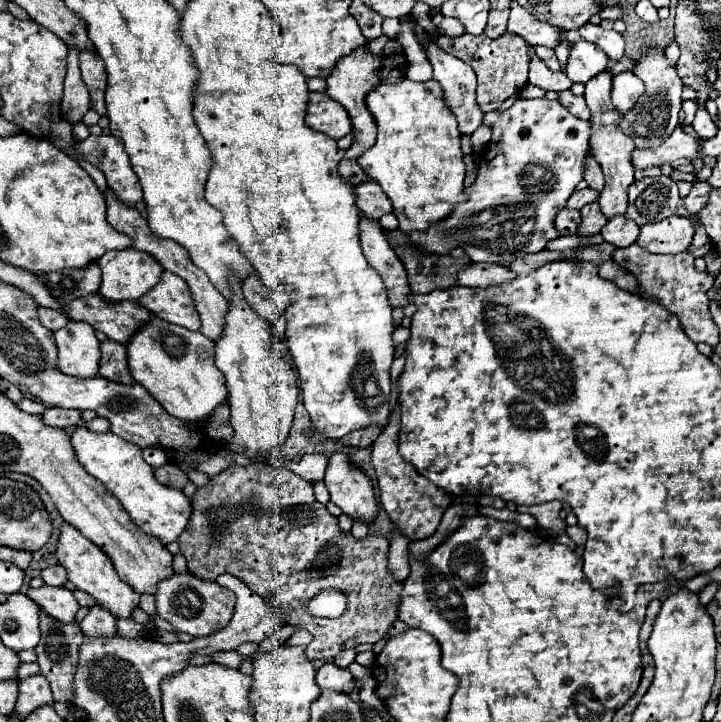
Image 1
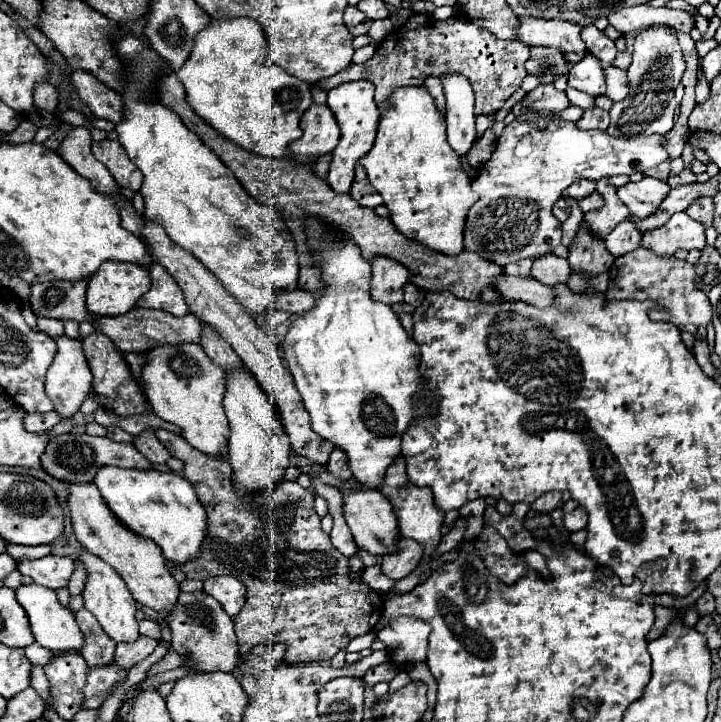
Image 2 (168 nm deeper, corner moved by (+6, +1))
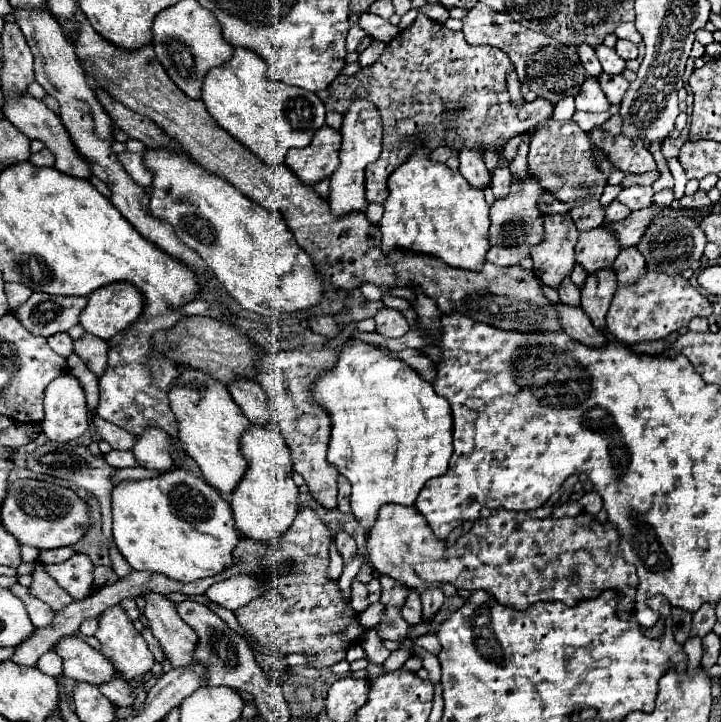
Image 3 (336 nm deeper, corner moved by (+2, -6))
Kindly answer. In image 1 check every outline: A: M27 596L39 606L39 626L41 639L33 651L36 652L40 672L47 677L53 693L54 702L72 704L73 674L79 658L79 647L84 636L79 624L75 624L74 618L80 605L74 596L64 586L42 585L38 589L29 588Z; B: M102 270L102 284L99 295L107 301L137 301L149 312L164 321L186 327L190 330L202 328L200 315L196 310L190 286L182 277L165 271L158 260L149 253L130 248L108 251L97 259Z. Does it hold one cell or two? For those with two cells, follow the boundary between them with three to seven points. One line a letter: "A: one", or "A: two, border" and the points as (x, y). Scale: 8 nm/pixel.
A: two, border (39, 607), (41, 606), (59, 620), (73, 622)
B: two, border (164, 270), (159, 280), (136, 300)

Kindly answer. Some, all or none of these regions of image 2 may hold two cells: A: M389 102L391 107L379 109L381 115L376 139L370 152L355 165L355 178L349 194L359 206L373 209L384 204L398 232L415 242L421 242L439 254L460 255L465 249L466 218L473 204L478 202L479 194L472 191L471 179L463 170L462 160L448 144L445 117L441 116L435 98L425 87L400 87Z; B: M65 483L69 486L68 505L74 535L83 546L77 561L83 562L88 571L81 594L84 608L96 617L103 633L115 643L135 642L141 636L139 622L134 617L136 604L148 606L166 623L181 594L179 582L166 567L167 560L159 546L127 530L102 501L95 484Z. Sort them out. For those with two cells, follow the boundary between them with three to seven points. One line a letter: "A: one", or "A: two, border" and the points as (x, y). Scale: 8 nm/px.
A: two, border (358, 161), (365, 170), (369, 183), (379, 194), (383, 203)
B: two, border (83, 549), (86, 548), (103, 559), (120, 576), (137, 602)

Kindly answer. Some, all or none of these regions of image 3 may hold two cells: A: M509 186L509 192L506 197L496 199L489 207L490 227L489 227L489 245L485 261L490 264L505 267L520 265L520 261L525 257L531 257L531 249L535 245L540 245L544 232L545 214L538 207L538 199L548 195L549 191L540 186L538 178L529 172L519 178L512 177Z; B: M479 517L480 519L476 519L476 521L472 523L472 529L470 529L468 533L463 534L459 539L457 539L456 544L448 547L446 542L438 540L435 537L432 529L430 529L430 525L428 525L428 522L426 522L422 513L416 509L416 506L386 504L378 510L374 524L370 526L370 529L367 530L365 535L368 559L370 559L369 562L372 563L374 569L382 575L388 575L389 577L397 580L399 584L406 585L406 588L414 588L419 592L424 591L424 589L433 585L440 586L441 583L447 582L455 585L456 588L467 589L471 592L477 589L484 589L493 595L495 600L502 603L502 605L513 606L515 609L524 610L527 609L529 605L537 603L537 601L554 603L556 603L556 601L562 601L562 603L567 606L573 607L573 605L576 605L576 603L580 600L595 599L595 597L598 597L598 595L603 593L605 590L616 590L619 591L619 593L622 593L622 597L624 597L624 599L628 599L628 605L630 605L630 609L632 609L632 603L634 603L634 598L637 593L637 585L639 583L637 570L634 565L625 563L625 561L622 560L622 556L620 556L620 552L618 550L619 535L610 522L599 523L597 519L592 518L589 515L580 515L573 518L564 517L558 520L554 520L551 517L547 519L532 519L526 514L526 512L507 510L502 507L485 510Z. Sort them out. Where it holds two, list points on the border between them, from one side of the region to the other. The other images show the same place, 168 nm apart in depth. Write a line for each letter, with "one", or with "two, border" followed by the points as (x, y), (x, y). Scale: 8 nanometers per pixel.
A: one
B: one

